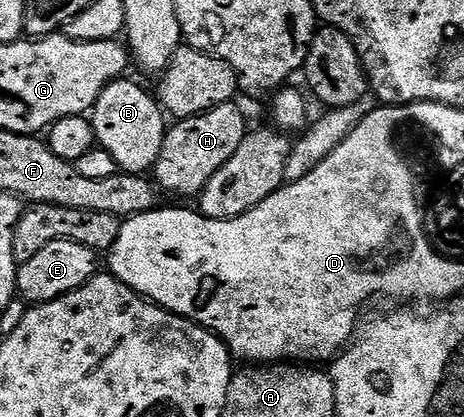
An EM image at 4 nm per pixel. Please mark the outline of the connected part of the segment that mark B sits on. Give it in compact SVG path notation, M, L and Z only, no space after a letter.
M127 78L114 79L103 90L91 108L89 118L95 130L96 144L111 154L116 168L129 175L143 175L154 168L169 123L166 123L168 120L158 98Z

